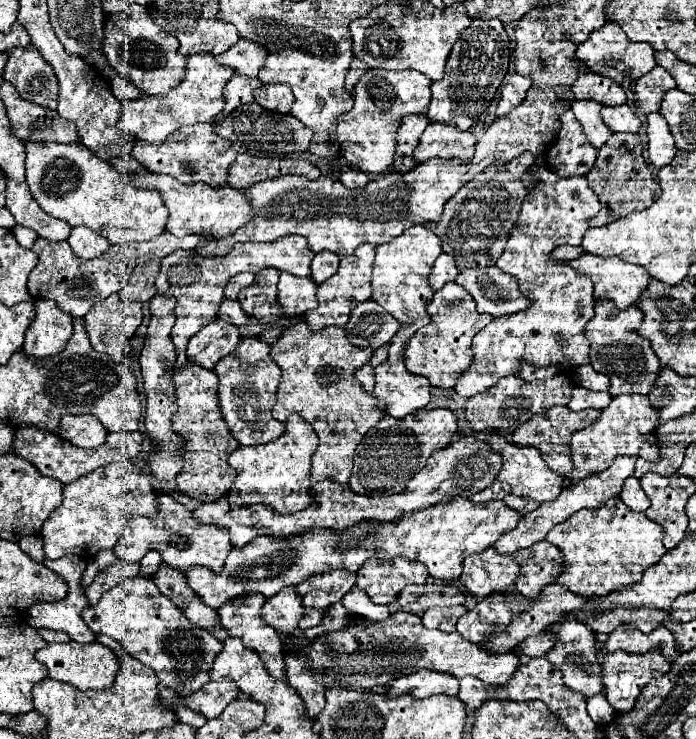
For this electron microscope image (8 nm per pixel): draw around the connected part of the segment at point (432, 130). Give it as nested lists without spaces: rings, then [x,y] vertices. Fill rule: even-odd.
[[[431,123],[419,139],[413,157],[423,163],[433,157],[469,161],[475,153],[475,137],[471,131],[457,131],[445,123]]]

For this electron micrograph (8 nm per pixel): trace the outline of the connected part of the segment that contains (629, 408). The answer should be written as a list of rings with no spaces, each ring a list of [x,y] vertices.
[[[617,395],[601,411],[601,419],[593,423],[593,427],[585,427],[585,431],[577,431],[571,437],[571,457],[575,463],[573,473],[565,479],[565,485],[571,481],[579,481],[595,471],[603,471],[611,465],[617,455],[637,455],[649,461],[659,459],[659,451],[655,445],[655,429],[657,429],[657,411],[647,403],[645,395]]]

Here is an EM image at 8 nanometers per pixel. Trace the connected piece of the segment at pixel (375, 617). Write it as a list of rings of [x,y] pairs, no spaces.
[[[353,587],[343,599],[341,599],[343,607],[347,607],[351,613],[367,617],[371,621],[383,621],[389,617],[389,605],[375,605],[369,595],[365,595],[365,591],[361,591],[359,587]]]

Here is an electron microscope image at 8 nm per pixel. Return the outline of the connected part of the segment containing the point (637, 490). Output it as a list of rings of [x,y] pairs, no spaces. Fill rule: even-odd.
[[[629,477],[621,489],[621,501],[631,509],[631,511],[645,511],[649,507],[649,499],[645,491],[639,485],[637,477]]]

